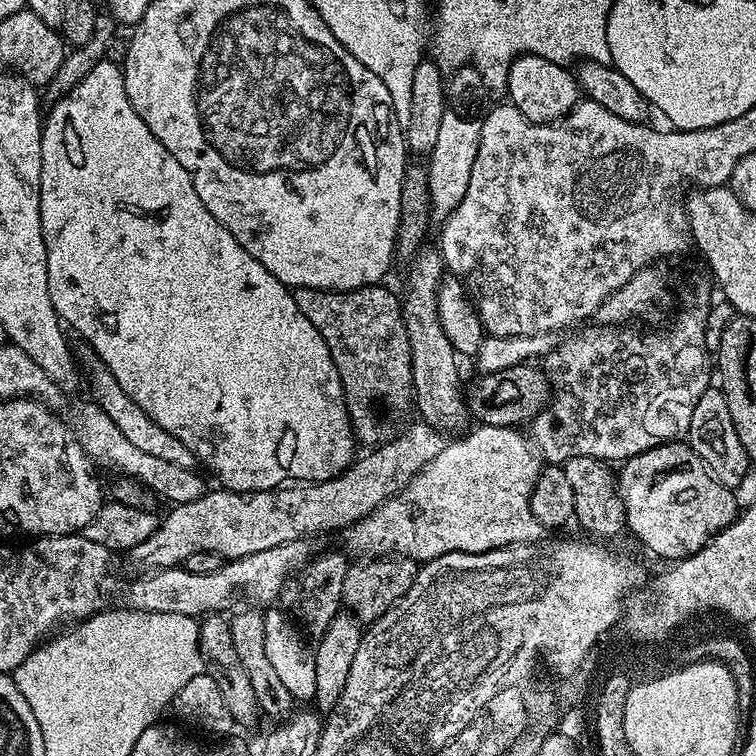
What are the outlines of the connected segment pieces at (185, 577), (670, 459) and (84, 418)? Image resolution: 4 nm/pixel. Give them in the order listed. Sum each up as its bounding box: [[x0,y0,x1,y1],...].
[[127,538,310,618],[618,442,738,562],[70,402,206,506]]

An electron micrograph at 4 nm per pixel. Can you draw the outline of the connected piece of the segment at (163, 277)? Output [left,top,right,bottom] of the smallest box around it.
[40,59,358,492]

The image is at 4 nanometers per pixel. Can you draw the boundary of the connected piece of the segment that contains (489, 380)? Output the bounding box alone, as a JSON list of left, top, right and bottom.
[466,362,552,428]

